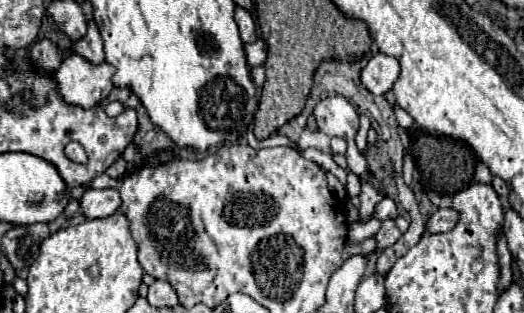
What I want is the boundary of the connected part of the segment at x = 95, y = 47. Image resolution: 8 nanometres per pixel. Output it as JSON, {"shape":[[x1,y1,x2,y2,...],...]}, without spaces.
{"shape":[[88,20,88,30,86,36,82,36,80,40,74,42,74,50,80,56,86,56,86,60,100,64,104,60,104,44,102,44,102,36,98,32,98,26,94,20]]}

